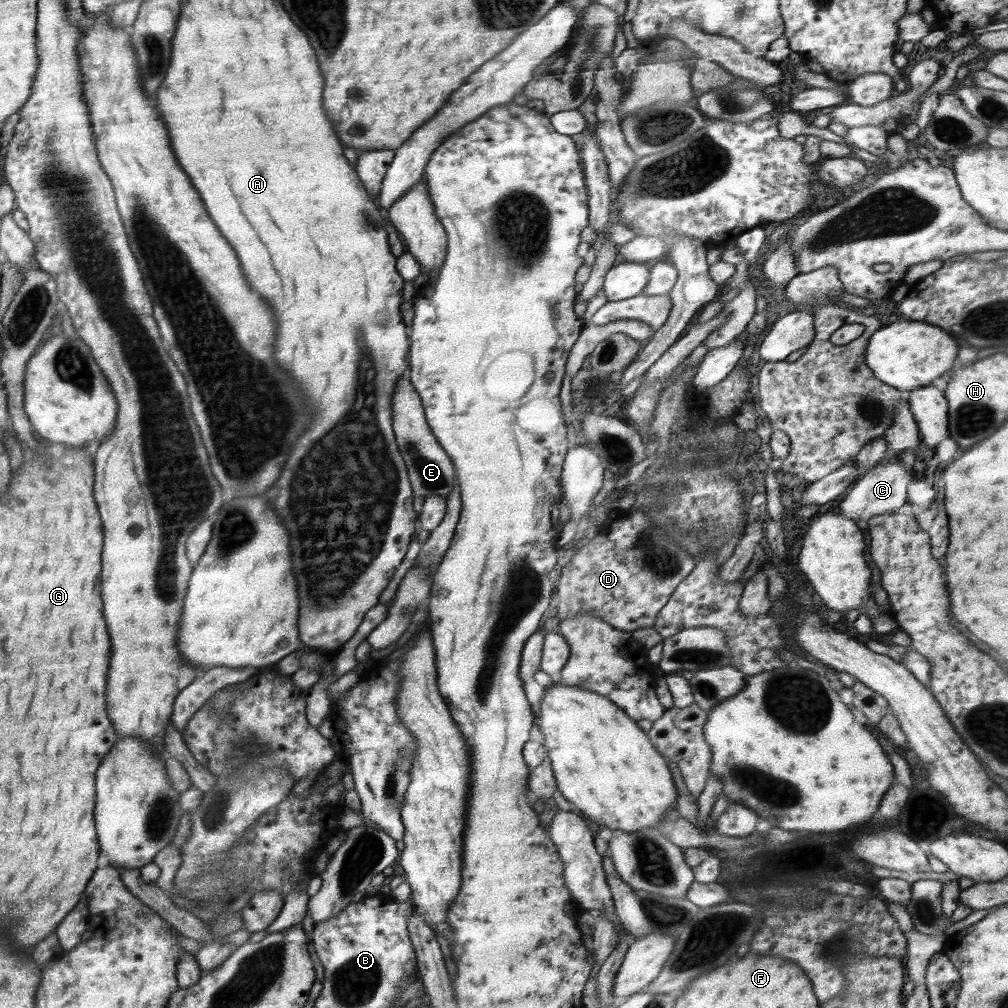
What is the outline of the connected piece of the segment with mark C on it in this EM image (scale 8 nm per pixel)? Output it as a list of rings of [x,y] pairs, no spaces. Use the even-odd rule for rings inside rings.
[[[902,460],[890,464],[878,463],[854,482],[850,494],[840,504],[840,514],[854,521],[868,521],[872,516],[896,512],[907,502],[908,484],[912,482],[913,475],[914,469],[906,467]]]

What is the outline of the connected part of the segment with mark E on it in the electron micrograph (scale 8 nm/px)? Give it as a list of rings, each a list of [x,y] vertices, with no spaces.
[[[400,376],[392,394],[392,428],[398,450],[406,465],[413,497],[440,496],[447,498],[457,486],[452,459],[446,454],[437,436],[428,425],[421,396],[414,390],[408,376]]]

